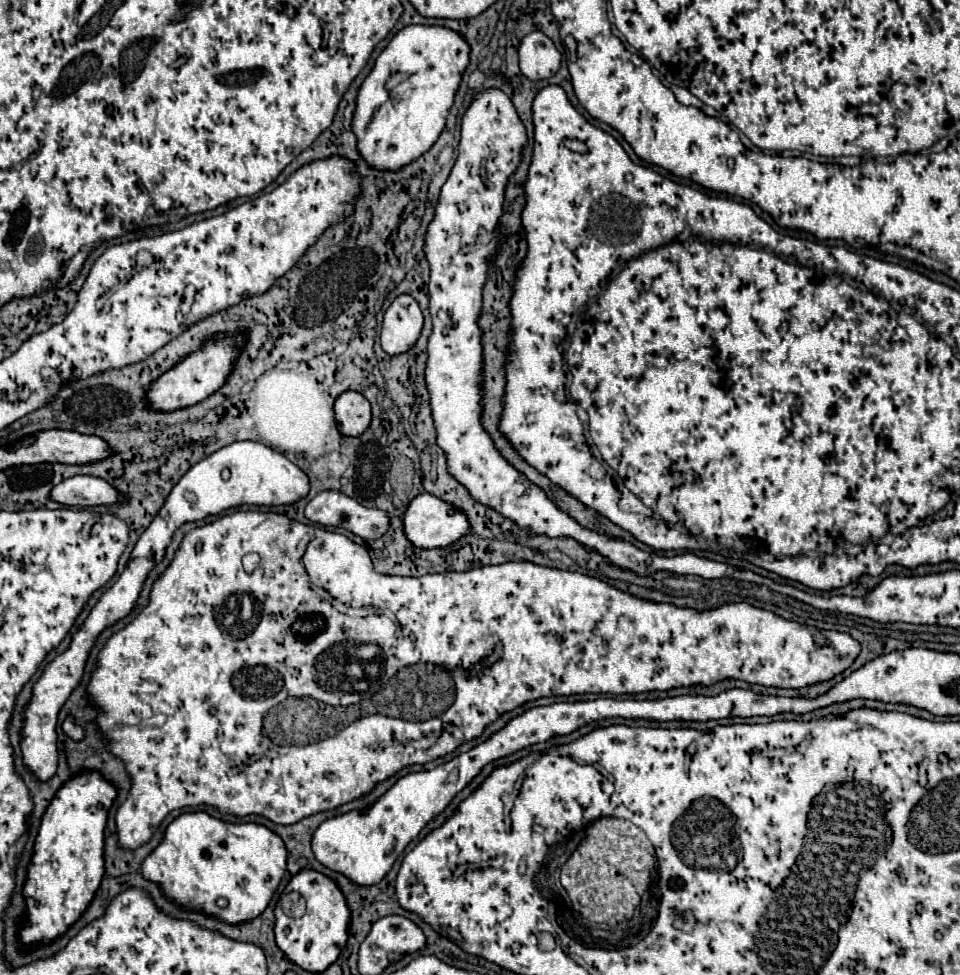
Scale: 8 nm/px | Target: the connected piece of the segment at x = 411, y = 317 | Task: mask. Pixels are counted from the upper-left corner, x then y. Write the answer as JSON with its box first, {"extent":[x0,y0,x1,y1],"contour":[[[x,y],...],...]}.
{"extent":[381,294,423,356],"contour":[[[407,294],[397,296],[383,318],[383,328],[381,328],[383,350],[391,356],[407,352],[419,338],[421,326],[423,326],[423,316],[417,302]]]}

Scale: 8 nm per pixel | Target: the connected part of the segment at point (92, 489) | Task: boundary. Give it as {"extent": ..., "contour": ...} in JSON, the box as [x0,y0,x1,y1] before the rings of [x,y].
{"extent":[51,476,121,506],"contour":[[[73,476],[57,484],[51,498],[65,506],[99,506],[121,502],[121,492],[103,478]]]}

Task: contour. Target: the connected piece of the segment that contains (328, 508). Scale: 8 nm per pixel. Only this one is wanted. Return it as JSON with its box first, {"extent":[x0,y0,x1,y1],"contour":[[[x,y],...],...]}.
{"extent":[305,490,389,540],"contour":[[[333,490],[319,492],[305,506],[305,518],[323,526],[339,526],[363,540],[377,540],[389,528],[387,512],[365,508],[357,500]]]}

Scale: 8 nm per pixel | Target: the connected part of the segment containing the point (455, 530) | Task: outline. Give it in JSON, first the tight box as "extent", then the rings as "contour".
{"extent":[405,492,469,548],"contour":[[[427,492],[419,494],[407,508],[405,534],[417,548],[445,548],[445,546],[457,542],[467,532],[469,532],[467,516],[453,504],[441,500],[433,494],[427,494]]]}

